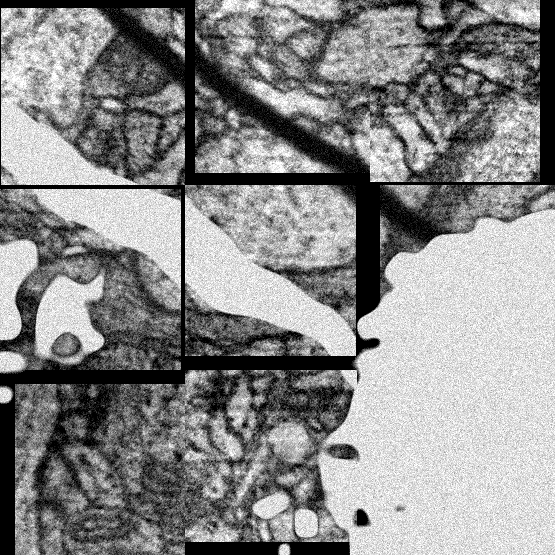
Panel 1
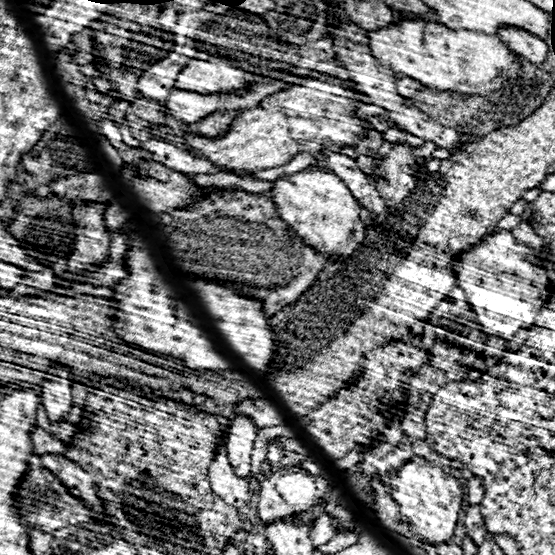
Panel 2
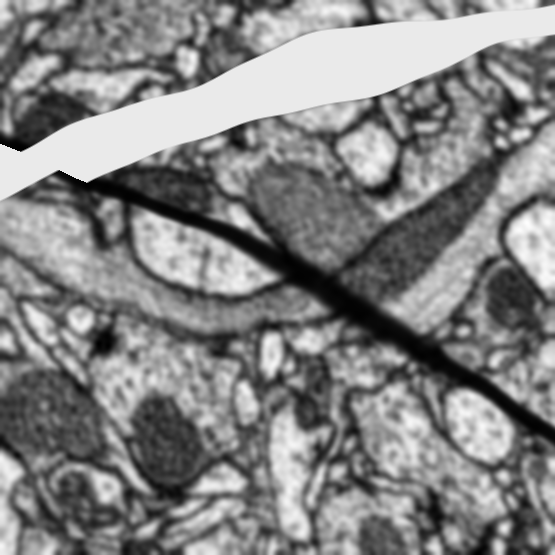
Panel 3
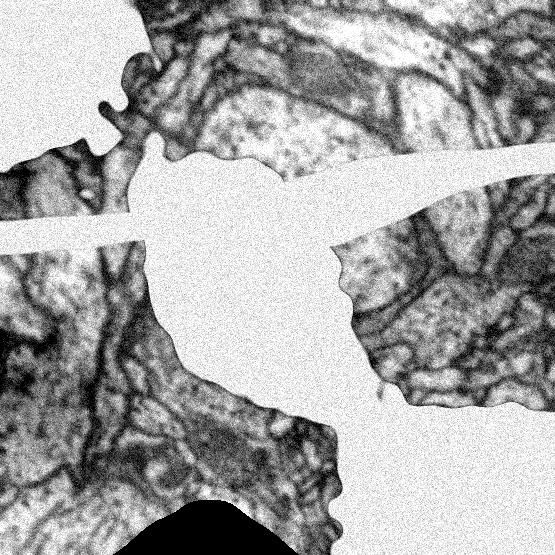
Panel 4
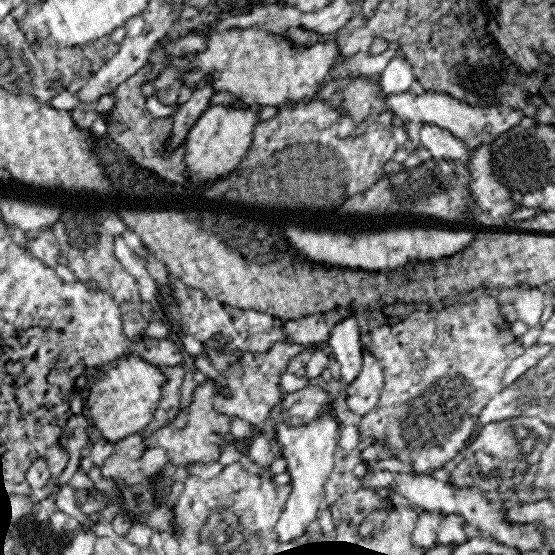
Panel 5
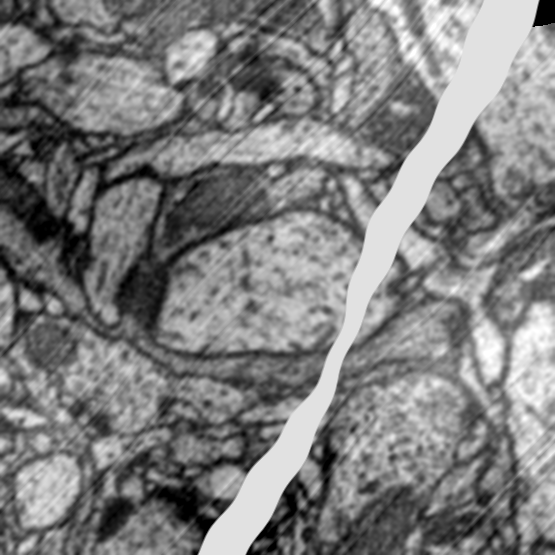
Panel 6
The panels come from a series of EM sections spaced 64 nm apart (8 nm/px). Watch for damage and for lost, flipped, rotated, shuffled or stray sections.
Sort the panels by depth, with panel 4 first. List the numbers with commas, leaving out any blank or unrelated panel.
4, 6, 1, 2, 5, 3

